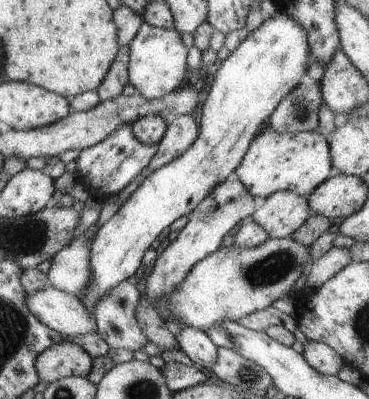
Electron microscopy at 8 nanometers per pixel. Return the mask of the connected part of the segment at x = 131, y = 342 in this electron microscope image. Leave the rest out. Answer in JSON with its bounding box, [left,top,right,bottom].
[91,281,149,352]

